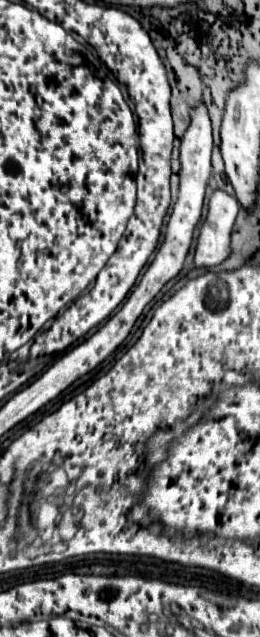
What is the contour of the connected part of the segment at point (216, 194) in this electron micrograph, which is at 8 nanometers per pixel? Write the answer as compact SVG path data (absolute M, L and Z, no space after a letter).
M215 189L209 199L209 213L201 225L197 249L195 249L195 265L197 267L215 267L223 263L229 255L229 235L233 221L237 217L239 203L223 189Z

